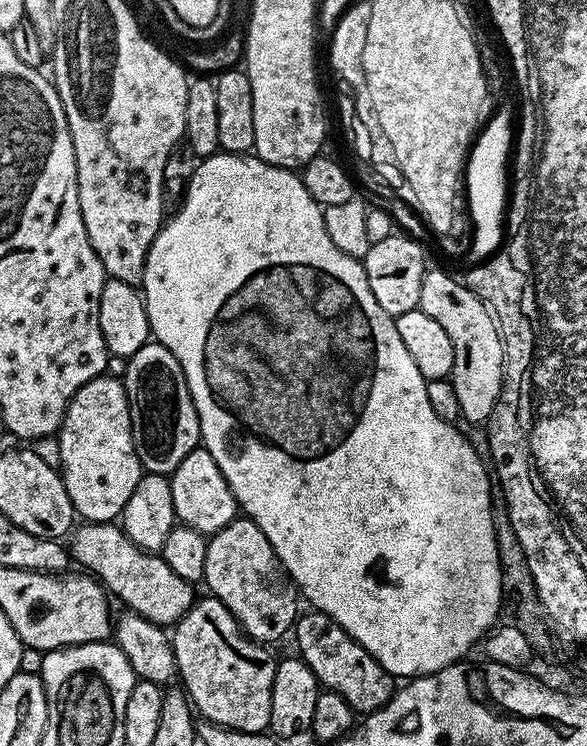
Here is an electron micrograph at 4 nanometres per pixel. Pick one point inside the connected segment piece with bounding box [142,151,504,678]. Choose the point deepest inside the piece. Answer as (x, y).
(381, 513)

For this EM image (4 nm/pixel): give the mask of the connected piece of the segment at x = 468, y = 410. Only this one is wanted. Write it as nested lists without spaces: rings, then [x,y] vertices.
[[[425,271],[422,278],[420,311],[430,314],[454,342],[454,366],[450,377],[463,419],[484,424],[492,419],[504,385],[504,343],[495,319],[484,301],[470,291],[467,284],[448,272]]]

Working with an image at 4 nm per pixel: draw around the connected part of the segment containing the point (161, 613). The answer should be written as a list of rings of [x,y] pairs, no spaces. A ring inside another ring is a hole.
[[[81,523],[79,527],[71,533],[70,541],[71,540],[71,559],[75,561],[75,563],[77,560],[77,562],[84,567],[81,569],[83,569],[85,573],[98,578],[105,589],[107,589],[115,599],[117,596],[117,598],[128,607],[125,609],[131,610],[135,615],[146,618],[150,622],[161,626],[174,626],[191,610],[194,603],[194,595],[192,596],[192,592],[194,592],[193,585],[187,584],[182,578],[178,578],[178,574],[174,574],[174,570],[170,570],[170,566],[166,566],[163,556],[155,552],[144,551],[139,546],[135,545],[126,535],[119,523]]]

